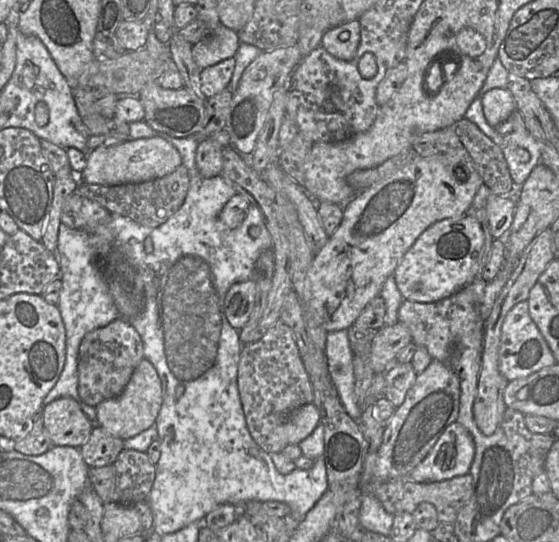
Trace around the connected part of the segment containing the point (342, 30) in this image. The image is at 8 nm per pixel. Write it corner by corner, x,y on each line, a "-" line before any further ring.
358,19
345,22
327,30
321,39
321,47
334,57
350,61
357,51
360,40

